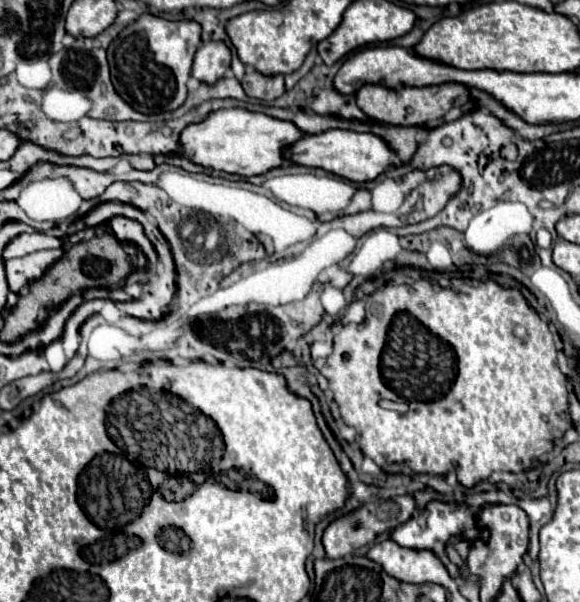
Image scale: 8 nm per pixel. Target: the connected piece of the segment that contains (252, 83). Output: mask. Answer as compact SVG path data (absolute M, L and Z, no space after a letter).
M255 68L245 70L241 86L247 92L247 96L259 98L259 100L269 100L269 102L279 98L285 92L285 82L283 82L281 74L265 76L265 74L257 72Z

